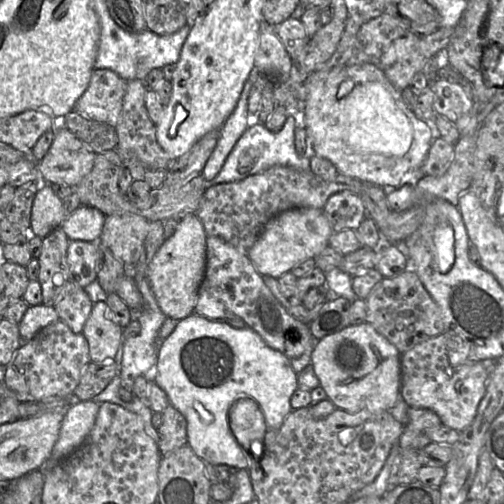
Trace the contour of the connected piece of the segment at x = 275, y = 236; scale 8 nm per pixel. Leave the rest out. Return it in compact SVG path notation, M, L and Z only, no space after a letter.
M315 208L286 210L266 223L258 239L249 249L248 256L261 276L278 279L300 262L315 259L328 246L332 233L332 228L323 210Z

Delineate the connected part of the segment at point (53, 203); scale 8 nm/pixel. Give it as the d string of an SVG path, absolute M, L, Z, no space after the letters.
M42 183L32 204L29 234L44 238L64 221L63 201L51 186Z

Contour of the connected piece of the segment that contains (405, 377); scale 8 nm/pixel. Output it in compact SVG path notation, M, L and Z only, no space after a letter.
M443 332L436 337L429 338L410 350L401 354L401 387L400 395L412 408L426 408L434 411L441 423L459 432L467 428L474 420L480 402L487 387L490 369L482 361L471 361L466 354L459 354L458 348L463 348L464 341L451 332Z

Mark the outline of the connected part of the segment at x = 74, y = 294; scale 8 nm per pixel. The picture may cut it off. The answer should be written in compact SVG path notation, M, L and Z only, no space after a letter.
M69 280L61 289L54 308L59 319L66 323L74 333L82 333L93 305L85 289Z

